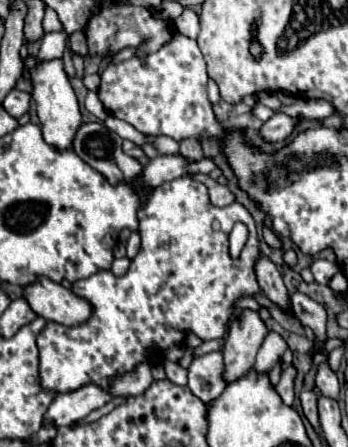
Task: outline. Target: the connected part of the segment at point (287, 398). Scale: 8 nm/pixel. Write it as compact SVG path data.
M287 367L281 375L281 381L279 385L275 387L275 391L279 393L281 401L285 405L293 405L293 399L295 399L295 393L293 393L293 379L295 379L295 369L293 367Z

